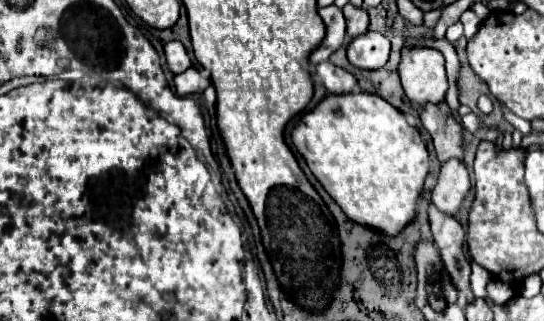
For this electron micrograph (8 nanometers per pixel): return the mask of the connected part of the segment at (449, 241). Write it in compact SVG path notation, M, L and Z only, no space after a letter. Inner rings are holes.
M430 204L428 208L428 220L434 234L434 242L440 248L442 260L446 264L446 270L450 272L450 278L454 280L454 286L462 292L462 296L472 300L474 296L470 296L470 282L468 282L470 262L466 260L466 254L462 250L466 232L462 230L460 222L454 216L440 212L434 204Z

